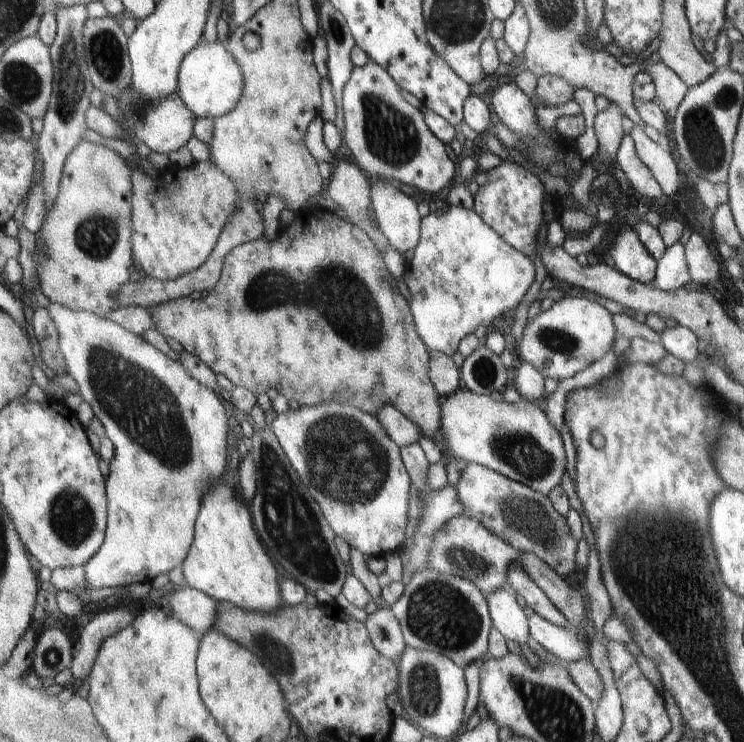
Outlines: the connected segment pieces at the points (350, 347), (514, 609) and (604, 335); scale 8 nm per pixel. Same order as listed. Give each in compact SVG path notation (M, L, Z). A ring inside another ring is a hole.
M306 209L305 211L298 212L295 220L297 220L297 222L291 222L288 226L284 226L283 230L276 239L268 239L263 237L240 244L231 250L231 252L226 256L226 261L222 272L222 280L219 281L219 284L212 291L210 291L204 299L200 298L199 300L194 301L189 297L181 297L179 299L175 299L174 301L169 301L168 303L150 308L154 312L154 315L158 318L158 323L160 324L157 330L163 333L167 338L176 338L191 354L201 358L201 360L206 362L217 374L223 374L235 386L248 388L257 396L259 396L259 394L263 394L263 392L271 392L271 388L277 388L280 393L283 392L283 396L286 396L289 400L296 400L301 406L307 405L314 407L326 403L327 400L331 402L337 401L341 404L350 404L359 407L361 410L364 410L367 413L375 416L380 412L383 406L391 405L395 406L395 408L398 408L403 414L406 414L407 418L410 418L420 428L425 436L429 438L432 437L433 434L439 430L439 428L442 428L440 423L442 413L441 396L438 393L438 390L435 388L434 382L430 377L430 358L432 357L432 354L430 352L430 348L426 345L426 342L423 342L422 336L418 334L414 314L410 309L410 303L403 299L403 294L399 292L399 288L397 288L398 280L390 271L390 267L387 266L386 260L383 258L383 252L378 249L376 242L359 225L352 223L349 219L340 218L337 216L337 214L327 214L323 211L311 211ZM321 278L323 278L323 298L299 298L301 294L305 294L305 292L307 292L307 286L311 288L311 286L315 284L315 280L319 282Z
M499 587L487 600L494 626L499 629L503 638L517 644L526 643L529 633L527 611L517 605L514 593L507 587Z
M563 297L554 302L549 309L537 313L533 320L524 326L519 341L509 342L511 351L516 361L528 362L544 379L561 381L563 378L571 378L611 350L613 338L617 333L613 328L610 314L605 307L587 297Z

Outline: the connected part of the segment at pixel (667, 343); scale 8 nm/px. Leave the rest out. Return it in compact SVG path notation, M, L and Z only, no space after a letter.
M677 324L675 327L665 327L658 332L658 343L667 353L679 358L684 364L692 362L703 348L691 330Z

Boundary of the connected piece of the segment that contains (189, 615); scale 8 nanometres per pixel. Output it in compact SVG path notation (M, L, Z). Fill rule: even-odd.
M189 587L173 590L167 598L173 612L183 618L183 622L193 627L199 634L206 634L216 626L218 600L202 590Z

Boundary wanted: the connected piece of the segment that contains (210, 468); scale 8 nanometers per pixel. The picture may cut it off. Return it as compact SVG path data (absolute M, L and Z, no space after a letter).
M51 301L49 314L53 317L53 322L57 325L58 333L60 334L59 344L62 350L68 374L78 383L80 387L79 394L83 400L87 401L93 407L96 417L101 420L106 428L108 437L115 444L115 458L113 462L109 463L109 478L106 479L106 489L108 492L109 506L108 506L108 529L106 532L106 541L103 543L101 550L87 564L84 564L86 582L92 588L109 588L111 586L131 586L137 582L153 583L157 576L167 575L175 568L183 568L185 559L190 553L190 548L194 546L196 541L196 522L198 521L198 514L202 509L203 497L206 492L218 481L219 477L223 477L229 469L228 465L230 456L227 455L229 450L229 418L225 412L223 402L217 398L217 394L209 387L202 385L195 378L185 370L185 367L180 362L175 362L160 350L157 350L145 336L135 334L127 330L115 321L109 319L102 319L96 314L89 311L74 311L65 305Z

